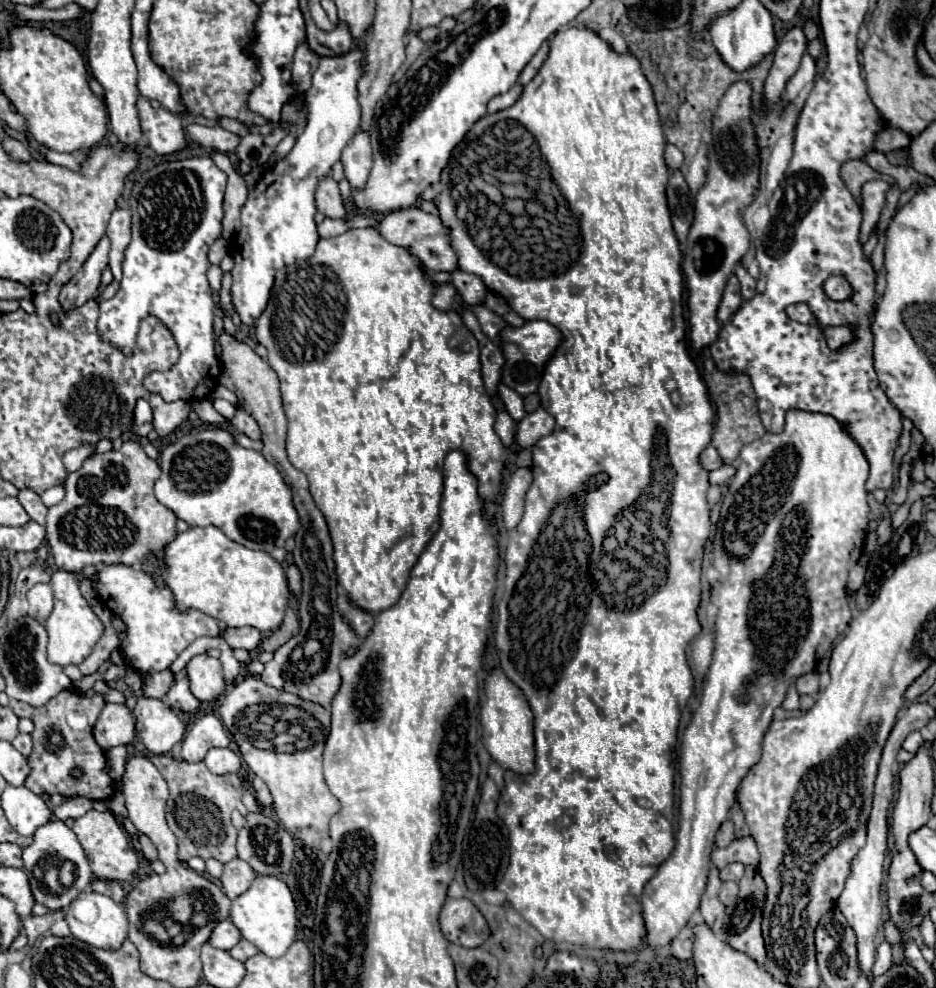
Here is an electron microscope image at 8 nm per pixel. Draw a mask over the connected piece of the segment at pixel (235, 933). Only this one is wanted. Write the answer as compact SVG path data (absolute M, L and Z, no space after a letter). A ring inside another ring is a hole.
M224 920L224 922L220 922L214 928L208 944L212 944L214 948L220 948L220 950L230 950L230 948L234 948L240 942L240 938L242 938L242 934L232 924L232 920Z

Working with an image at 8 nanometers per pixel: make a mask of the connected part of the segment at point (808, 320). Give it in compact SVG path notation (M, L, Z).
M794 304L794 306L788 306L788 308L786 308L786 314L788 314L792 320L800 322L800 324L812 324L812 326L818 326L816 316L812 314L812 310L810 310L806 304Z

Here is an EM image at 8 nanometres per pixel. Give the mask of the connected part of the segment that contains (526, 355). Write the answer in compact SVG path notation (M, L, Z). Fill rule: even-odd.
M544 320L526 322L522 328L506 328L502 332L502 350L506 358L506 364L502 368L502 382L514 388L520 396L536 392L542 380L542 368L550 362L560 344L562 344L562 332Z

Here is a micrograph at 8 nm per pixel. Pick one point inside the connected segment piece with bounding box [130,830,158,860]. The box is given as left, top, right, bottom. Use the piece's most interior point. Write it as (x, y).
(148, 849)

